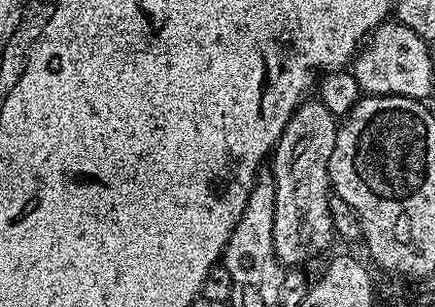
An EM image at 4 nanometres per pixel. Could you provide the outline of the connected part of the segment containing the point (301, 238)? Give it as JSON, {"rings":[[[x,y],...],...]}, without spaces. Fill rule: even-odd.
{"rings":[[[318,98],[304,99],[299,108],[291,115],[281,138],[269,160],[269,176],[274,180],[276,190],[275,209],[273,210],[273,246],[276,258],[283,266],[303,264],[322,252],[332,251],[331,243],[336,243],[333,218],[329,214],[329,198],[333,194],[329,178],[329,154],[333,154],[333,142],[339,137],[337,118]]]}

